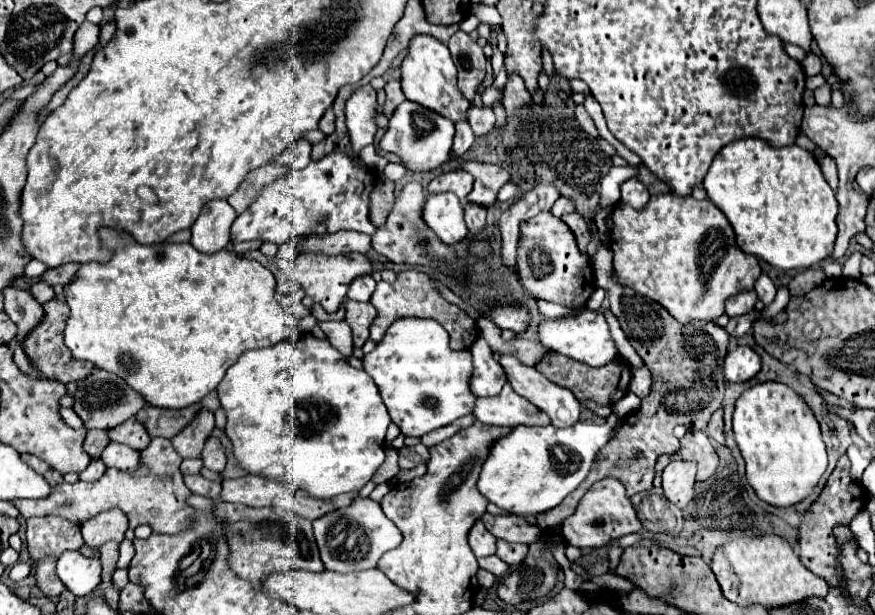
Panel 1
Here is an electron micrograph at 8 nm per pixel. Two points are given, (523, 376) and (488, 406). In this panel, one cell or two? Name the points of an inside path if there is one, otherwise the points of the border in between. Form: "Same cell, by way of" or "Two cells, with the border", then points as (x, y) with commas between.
Two cells, with the border (509, 383), (515, 390), (515, 393), (525, 397), (535, 407), (546, 413), (549, 416), (550, 424)

